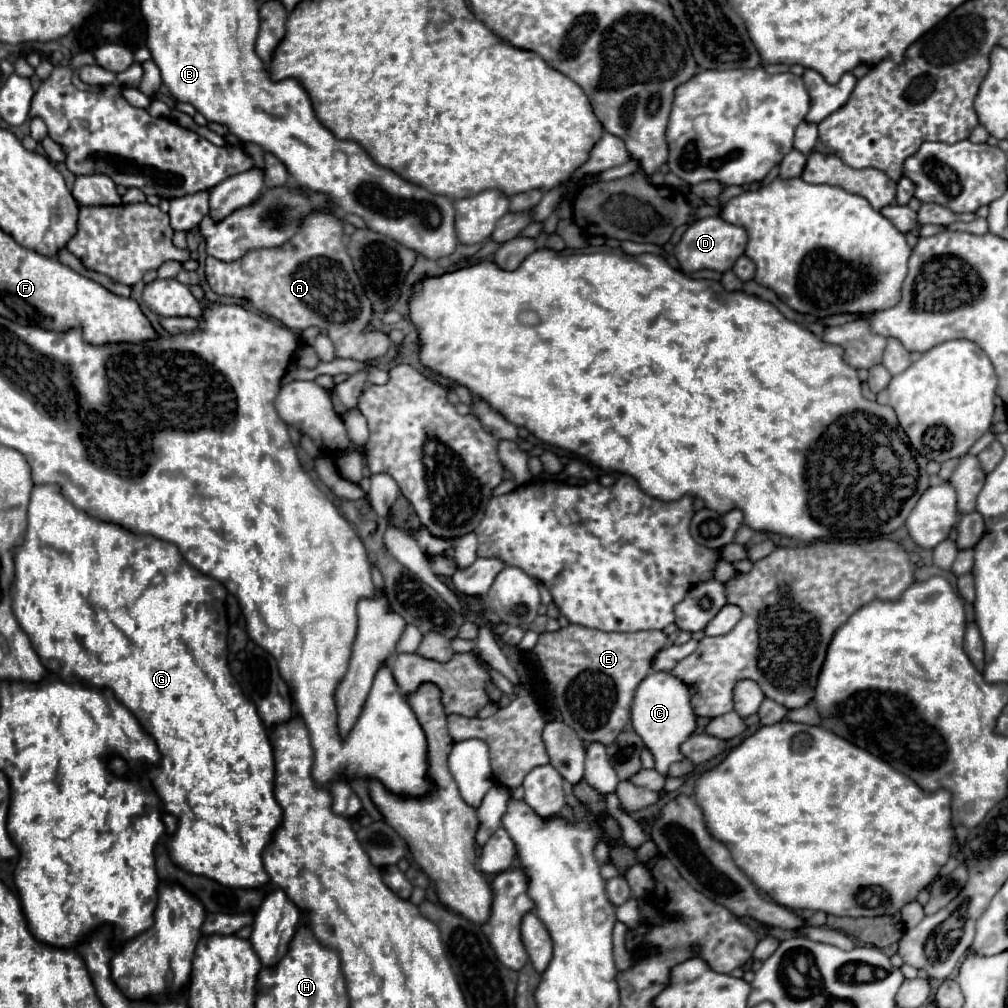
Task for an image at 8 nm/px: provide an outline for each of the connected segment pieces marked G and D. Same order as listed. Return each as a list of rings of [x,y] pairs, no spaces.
[[[34,485],[30,505],[28,505],[28,527],[24,533],[24,541],[20,547],[12,551],[12,559],[14,559],[14,581],[12,581],[12,591],[10,591],[12,611],[20,627],[28,635],[42,665],[48,669],[48,673],[56,675],[58,679],[64,679],[66,683],[86,681],[86,683],[108,685],[114,691],[116,699],[120,699],[120,703],[124,703],[124,707],[128,707],[136,715],[140,725],[156,739],[162,759],[156,767],[148,769],[148,775],[150,775],[152,785],[156,787],[156,793],[160,795],[164,803],[164,811],[178,819],[176,831],[166,839],[170,859],[176,865],[180,865],[184,871],[216,879],[218,883],[226,887],[258,889],[266,885],[270,879],[262,865],[262,851],[272,841],[272,833],[282,821],[282,809],[274,797],[274,753],[272,753],[272,745],[268,739],[268,729],[258,717],[256,705],[244,697],[240,685],[236,683],[236,679],[232,677],[228,669],[228,659],[226,659],[228,621],[226,621],[226,609],[224,609],[224,601],[226,601],[224,585],[196,571],[180,555],[174,543],[156,539],[152,535],[134,535],[118,525],[94,519],[82,509],[76,509],[70,501],[66,501],[60,487],[56,485]]]
[[[706,217],[686,229],[686,233],[682,235],[680,243],[674,249],[674,255],[680,261],[680,267],[684,273],[694,273],[700,269],[714,269],[724,273],[732,269],[736,259],[744,253],[746,243],[748,243],[748,235],[742,227],[736,227],[724,221],[722,217]]]

